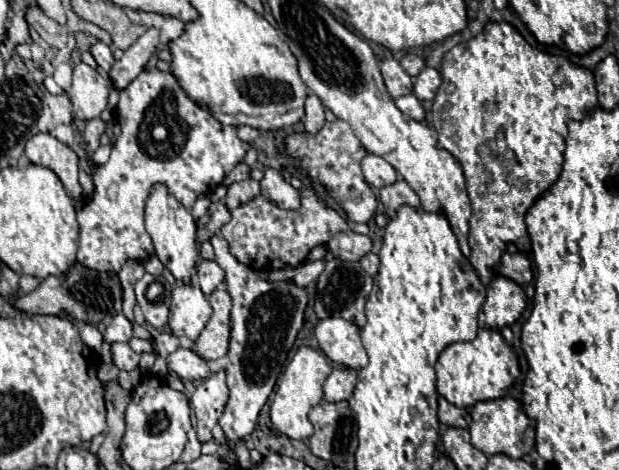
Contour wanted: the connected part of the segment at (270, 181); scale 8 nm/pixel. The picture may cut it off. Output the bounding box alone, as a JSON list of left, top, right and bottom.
[260,168,300,210]

